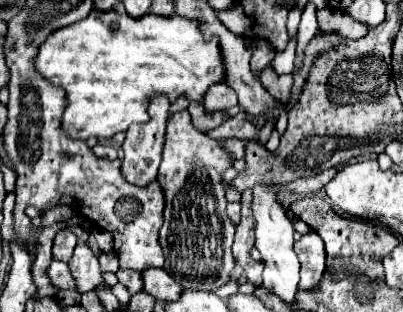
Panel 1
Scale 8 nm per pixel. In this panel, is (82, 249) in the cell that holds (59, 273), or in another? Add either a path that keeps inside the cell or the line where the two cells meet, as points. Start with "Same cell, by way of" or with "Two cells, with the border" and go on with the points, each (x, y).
Two cells, with the border (68, 264), (68, 267), (70, 268), (72, 275), (76, 278), (77, 290)

